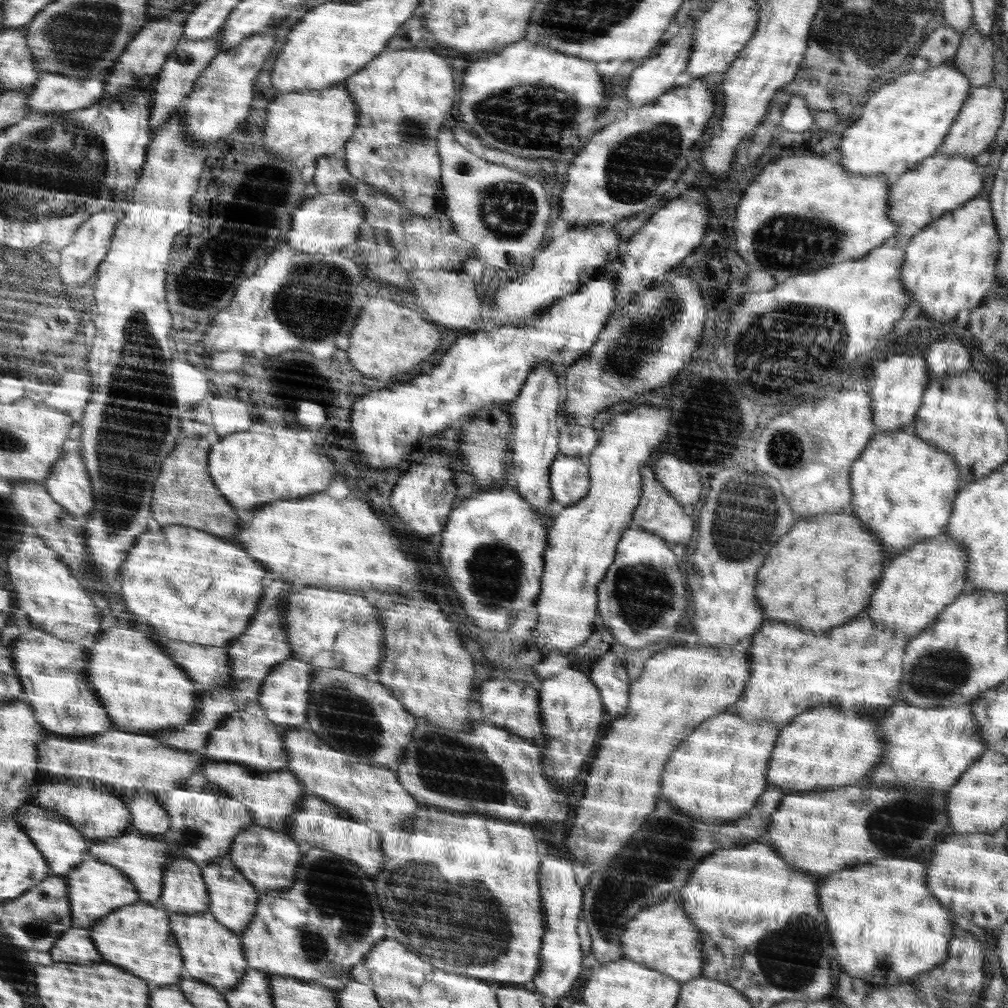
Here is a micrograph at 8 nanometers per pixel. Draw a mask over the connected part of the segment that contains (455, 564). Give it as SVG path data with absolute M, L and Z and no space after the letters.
M512 484L500 489L490 489L490 492L484 492L484 494L478 494L478 496L474 496L474 498L468 498L468 500L464 500L458 508L453 508L453 510L450 511L448 523L437 537L442 538L442 540L438 540L440 547L440 558L438 558L438 560L440 560L440 564L442 564L442 568L444 568L446 576L448 576L450 586L452 586L454 592L458 594L464 612L466 612L468 618L470 618L478 628L482 630L497 630L498 632L509 630L515 623L515 620L518 619L519 612L537 601L537 597L541 594L541 578L544 574L544 556L548 548L548 530L550 526L552 526L552 518L537 513L533 509L533 506L521 495L521 492L512 486Z

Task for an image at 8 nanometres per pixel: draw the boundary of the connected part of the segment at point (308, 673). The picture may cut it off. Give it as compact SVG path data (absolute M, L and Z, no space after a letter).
M296 658L277 664L266 676L256 700L256 703L263 708L264 716L269 717L274 724L281 725L284 729L306 726L310 700L309 684L312 683L314 669L313 665Z

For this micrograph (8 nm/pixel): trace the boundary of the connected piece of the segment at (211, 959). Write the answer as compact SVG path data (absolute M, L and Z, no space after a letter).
M211 912L190 916L186 913L171 913L171 916L174 934L185 956L187 975L214 985L224 994L235 989L245 979L248 961L242 937L236 931L218 921Z

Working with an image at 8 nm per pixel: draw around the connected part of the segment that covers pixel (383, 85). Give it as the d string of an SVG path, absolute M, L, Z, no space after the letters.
M432 50L384 52L342 83L358 106L357 127L342 148L349 173L357 180L371 184L378 192L391 196L408 210L431 214L437 208L443 190L437 138L442 122L454 104L452 66Z

